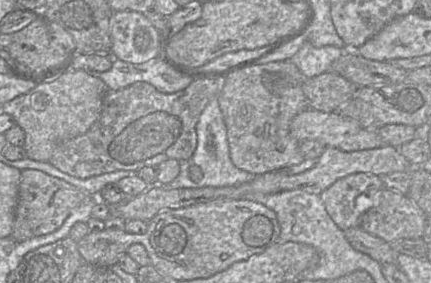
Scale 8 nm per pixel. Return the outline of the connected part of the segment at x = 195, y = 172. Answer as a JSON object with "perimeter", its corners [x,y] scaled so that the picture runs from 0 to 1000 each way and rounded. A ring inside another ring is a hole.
{"perimeter":[[[497,343],[471,389],[455,442],[457,519],[443,558],[418,572],[415,618],[390,654],[374,654],[394,668],[473,664],[473,661],[534,661],[582,643],[594,618],[550,594],[536,569],[527,495],[527,456],[508,378],[503,343]]]}

